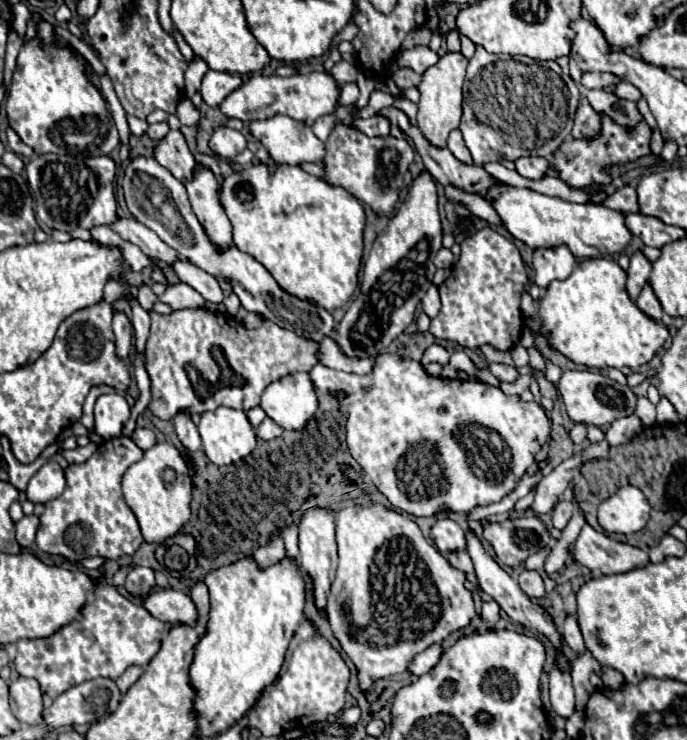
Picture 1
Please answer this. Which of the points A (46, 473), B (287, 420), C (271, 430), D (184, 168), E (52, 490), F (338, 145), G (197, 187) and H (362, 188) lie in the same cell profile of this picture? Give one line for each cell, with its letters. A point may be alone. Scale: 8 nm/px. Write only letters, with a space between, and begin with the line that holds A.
A E
B
C
D
F H
G

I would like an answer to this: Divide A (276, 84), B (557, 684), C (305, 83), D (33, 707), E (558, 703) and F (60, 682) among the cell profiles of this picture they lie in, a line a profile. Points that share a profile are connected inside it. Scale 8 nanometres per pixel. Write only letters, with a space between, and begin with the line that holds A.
A C
B E
D
F

